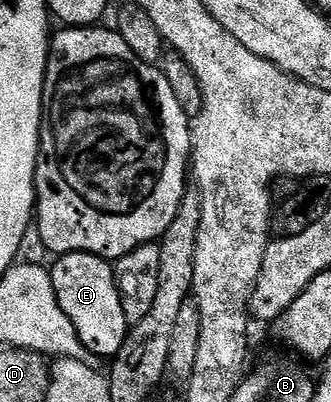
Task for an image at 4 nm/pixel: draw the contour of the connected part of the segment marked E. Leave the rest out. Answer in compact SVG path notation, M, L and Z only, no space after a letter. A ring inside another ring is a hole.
M90 253L63 254L54 261L49 269L54 292L60 307L71 318L85 351L91 355L115 357L130 327L122 311L113 265Z

